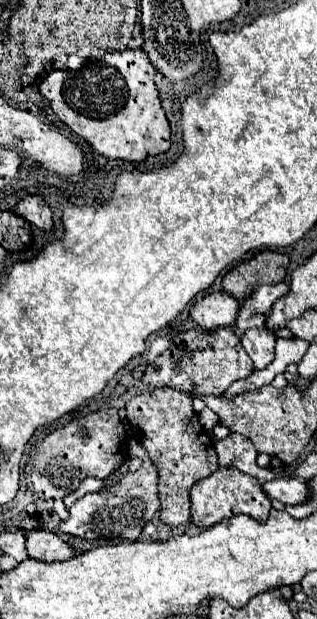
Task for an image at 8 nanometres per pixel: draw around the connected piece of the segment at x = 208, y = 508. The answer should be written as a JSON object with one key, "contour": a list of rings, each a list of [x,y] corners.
{"contour":[[[217,468],[211,476],[195,482],[191,488],[191,508],[193,508],[193,524],[199,528],[209,528],[225,518],[235,514],[249,514],[261,522],[267,520],[271,510],[271,500],[265,494],[261,482],[237,468]]]}

